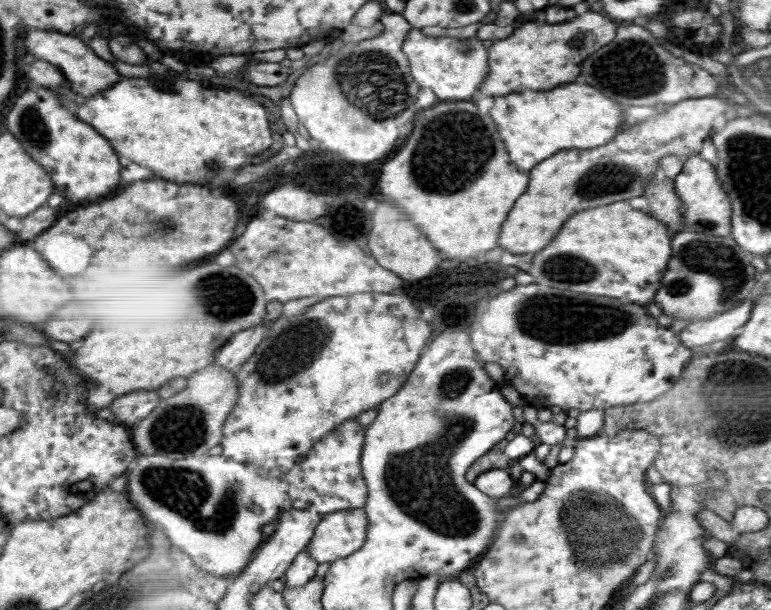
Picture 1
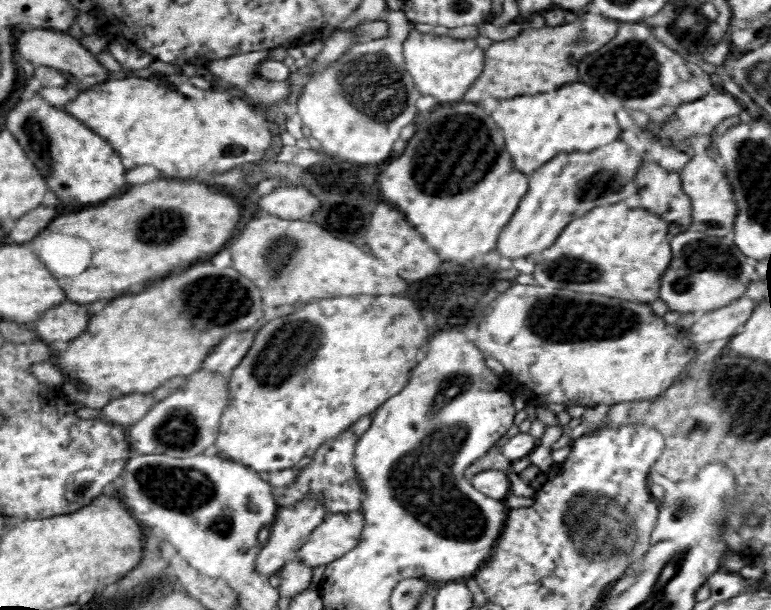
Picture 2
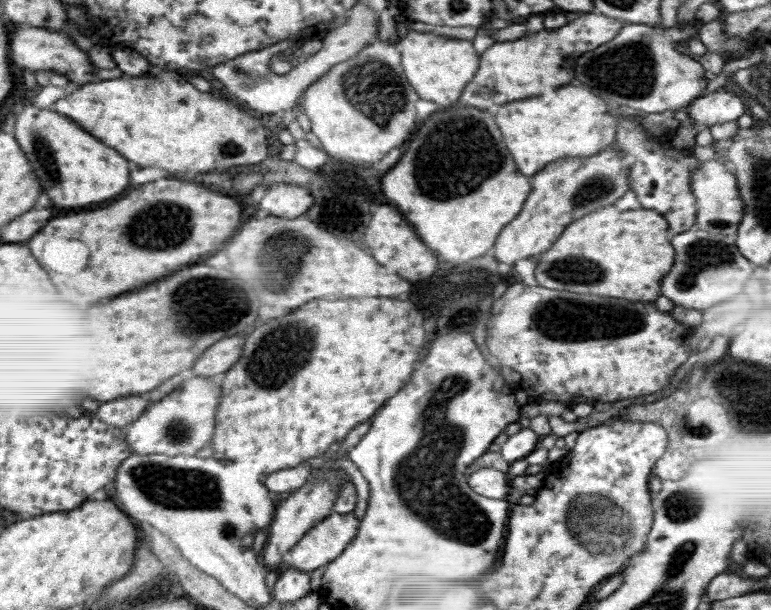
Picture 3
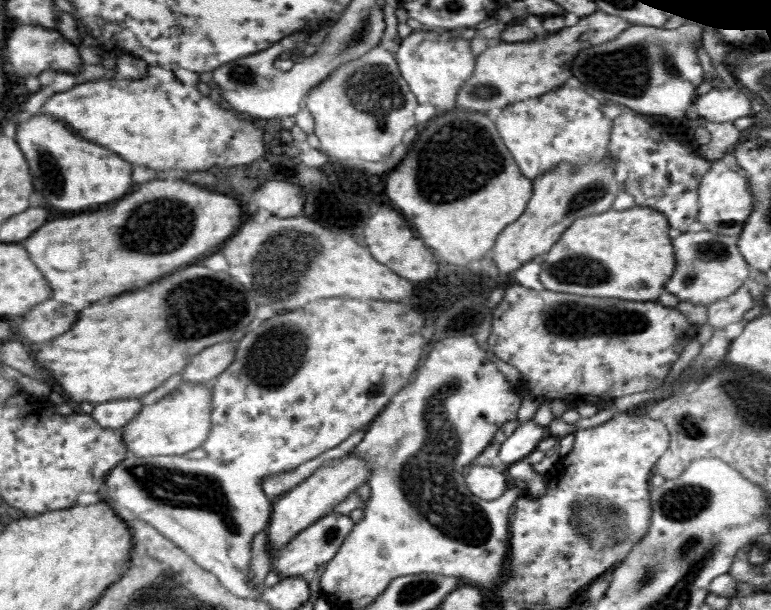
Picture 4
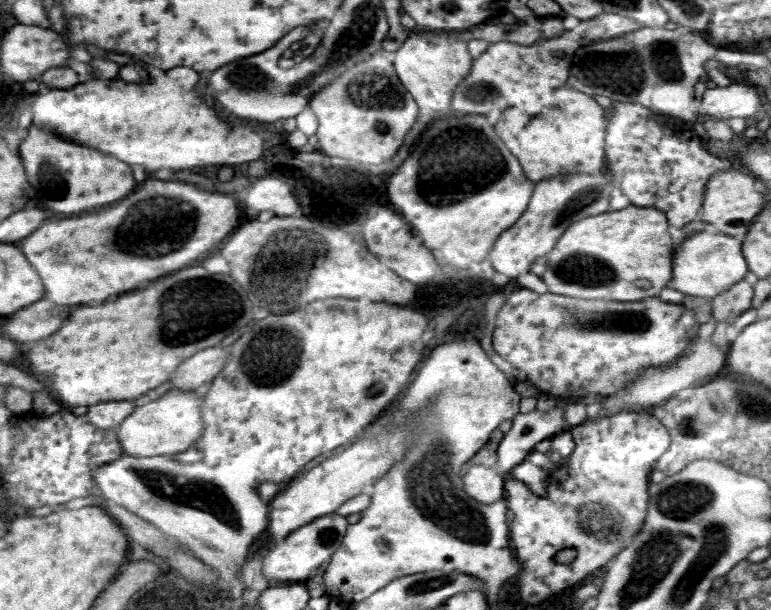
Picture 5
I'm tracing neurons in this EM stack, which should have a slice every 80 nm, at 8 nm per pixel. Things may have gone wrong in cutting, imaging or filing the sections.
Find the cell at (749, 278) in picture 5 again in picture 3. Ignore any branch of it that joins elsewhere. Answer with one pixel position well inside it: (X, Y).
(721, 319)

